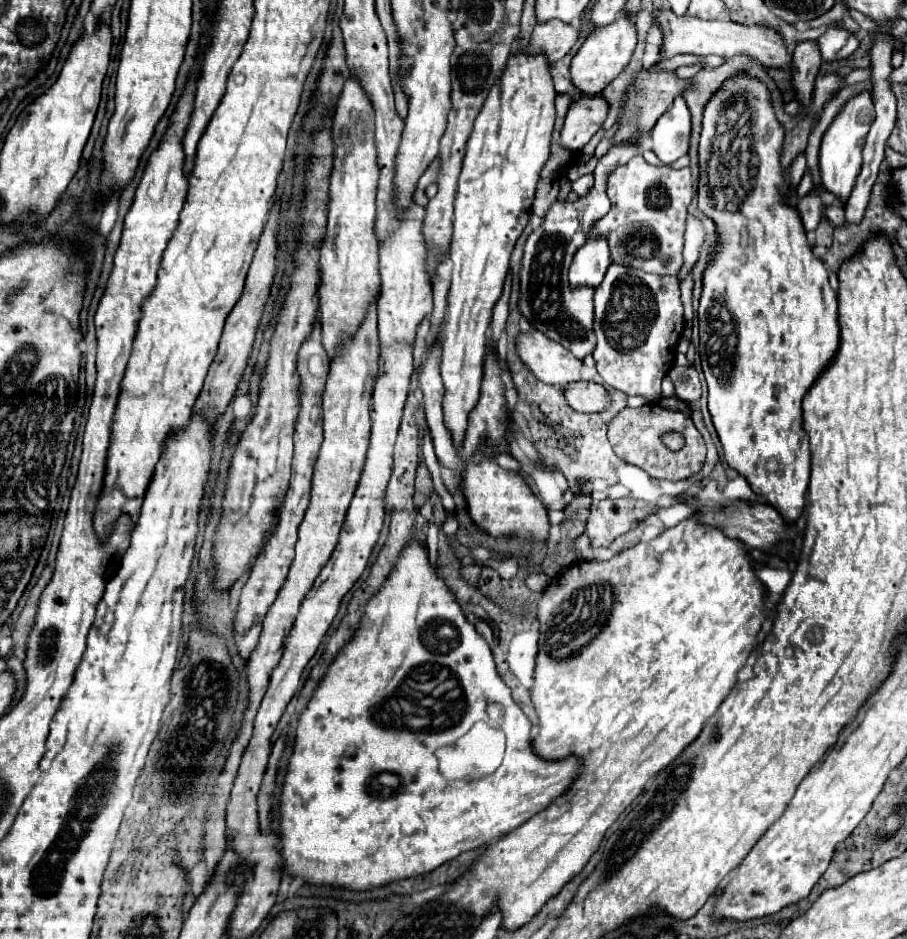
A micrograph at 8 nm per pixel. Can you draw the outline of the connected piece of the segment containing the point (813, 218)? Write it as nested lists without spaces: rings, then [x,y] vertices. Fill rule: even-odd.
[[[815,190],[809,196],[799,200],[797,212],[801,216],[805,232],[811,232],[811,230],[815,230],[819,226],[819,222],[821,222],[821,204],[823,204],[823,198]]]

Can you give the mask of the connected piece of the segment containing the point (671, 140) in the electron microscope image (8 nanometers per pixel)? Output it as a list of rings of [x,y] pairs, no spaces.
[[[681,96],[675,98],[673,106],[657,120],[651,140],[653,152],[663,164],[671,164],[687,154],[691,140],[691,112]]]

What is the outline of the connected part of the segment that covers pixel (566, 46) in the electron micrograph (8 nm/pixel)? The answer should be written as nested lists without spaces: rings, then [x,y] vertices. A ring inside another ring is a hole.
[[[549,20],[547,24],[537,24],[527,52],[529,54],[543,54],[547,64],[555,64],[561,60],[577,42],[577,28],[559,20]]]

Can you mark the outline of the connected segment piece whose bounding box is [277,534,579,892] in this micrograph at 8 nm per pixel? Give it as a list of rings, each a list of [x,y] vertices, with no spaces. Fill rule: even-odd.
[[[413,534],[407,540],[407,546],[401,550],[401,556],[397,558],[393,570],[385,578],[379,592],[373,594],[371,600],[367,602],[365,614],[359,622],[359,628],[355,630],[355,636],[337,652],[335,660],[329,664],[327,674],[317,684],[305,710],[299,714],[293,752],[291,752],[291,758],[287,764],[287,774],[285,774],[283,790],[281,790],[281,804],[279,804],[281,818],[279,818],[277,836],[281,840],[279,852],[283,858],[283,862],[281,862],[283,872],[287,872],[291,878],[305,880],[305,884],[309,884],[309,886],[331,886],[331,888],[341,888],[341,890],[365,892],[365,890],[385,886],[389,882],[399,882],[405,878],[415,878],[415,876],[427,874],[427,872],[439,868],[441,864],[457,858],[463,852],[477,850],[477,848],[485,846],[487,842],[505,836],[507,832],[521,826],[537,812],[545,810],[555,798],[559,798],[569,788],[569,784],[573,784],[573,780],[579,772],[579,764],[577,764],[577,760],[573,760],[573,756],[565,758],[565,760],[557,760],[557,762],[547,762],[547,760],[541,760],[539,756],[533,756],[533,750],[529,744],[529,730],[531,730],[531,722],[521,712],[521,708],[513,702],[511,690],[505,686],[505,682],[501,680],[501,676],[495,670],[495,662],[493,662],[489,644],[485,642],[483,636],[477,634],[475,626],[465,618],[455,594],[447,588],[445,580],[439,578],[437,566],[429,560],[427,548]],[[477,720],[483,720],[491,726],[501,726],[505,732],[505,754],[503,754],[501,772],[495,772],[493,776],[481,778],[481,780],[445,780],[437,770],[437,758],[433,756],[433,750],[447,746],[447,744],[455,742],[457,738],[461,738]]]

